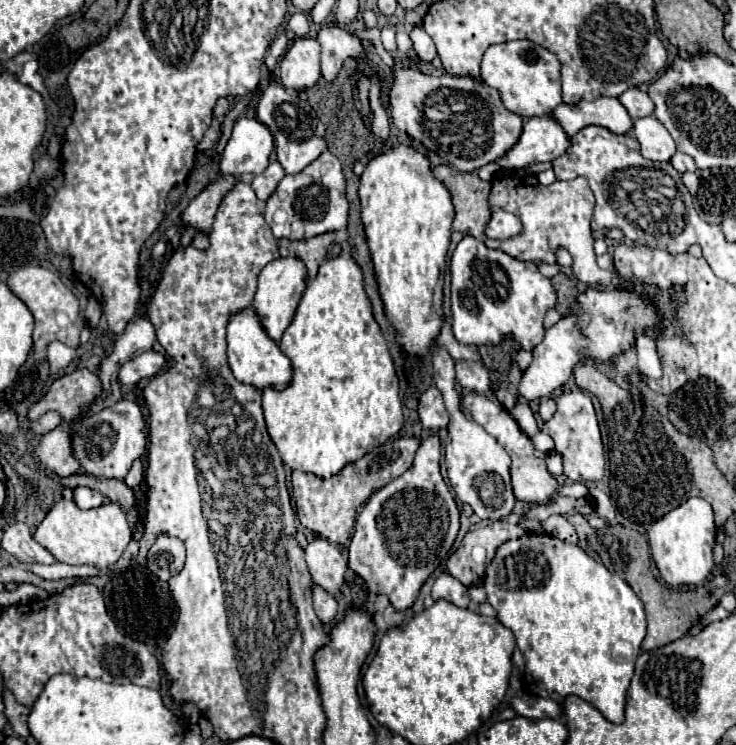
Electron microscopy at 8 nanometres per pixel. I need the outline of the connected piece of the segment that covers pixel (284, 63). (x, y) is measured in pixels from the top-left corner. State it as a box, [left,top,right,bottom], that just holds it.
[279,39,321,91]

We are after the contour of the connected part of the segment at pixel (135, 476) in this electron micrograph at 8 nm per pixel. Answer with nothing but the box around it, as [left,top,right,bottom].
[125,459,143,487]

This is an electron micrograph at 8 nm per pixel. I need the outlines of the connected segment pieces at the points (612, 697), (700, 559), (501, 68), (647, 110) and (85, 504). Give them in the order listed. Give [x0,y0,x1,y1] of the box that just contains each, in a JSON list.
[[483,535,645,723],[649,497,715,587],[481,41,561,115],[619,87,653,119],[73,487,105,509]]

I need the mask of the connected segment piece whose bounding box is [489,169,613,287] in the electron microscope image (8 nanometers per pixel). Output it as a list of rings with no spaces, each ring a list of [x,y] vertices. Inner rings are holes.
[[[521,169],[509,177],[493,181],[489,203],[491,207],[501,207],[519,213],[519,219],[523,223],[523,233],[519,237],[493,243],[493,247],[497,245],[501,251],[521,261],[553,263],[557,247],[563,245],[573,257],[573,273],[581,283],[591,287],[595,285],[609,287],[613,283],[613,271],[603,271],[595,261],[593,237],[589,227],[593,207],[595,207],[595,197],[593,191],[589,191],[587,179],[577,177],[571,181],[555,181],[545,187],[537,181],[535,175],[529,175],[527,171]]]

